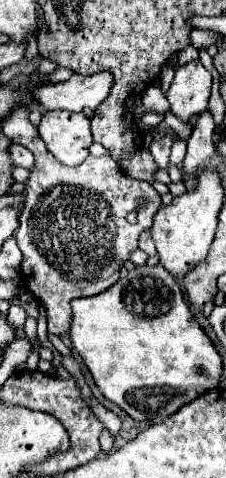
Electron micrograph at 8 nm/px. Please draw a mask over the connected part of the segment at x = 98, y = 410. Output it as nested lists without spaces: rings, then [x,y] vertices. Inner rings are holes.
[[[91,396],[90,408],[95,416],[103,423],[104,427],[109,429],[112,436],[116,436],[121,428],[121,419],[114,412],[107,410],[99,401]]]

